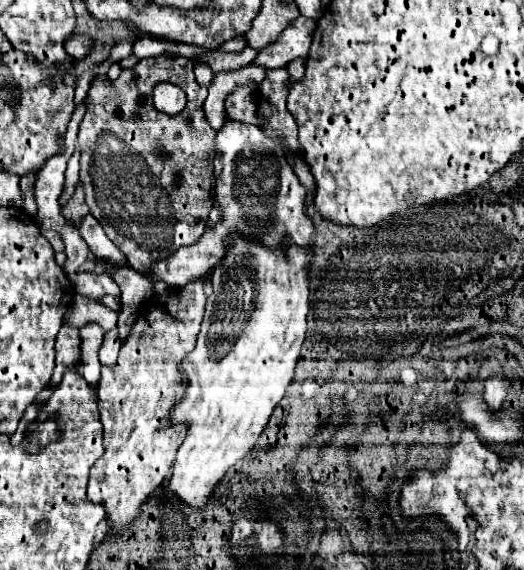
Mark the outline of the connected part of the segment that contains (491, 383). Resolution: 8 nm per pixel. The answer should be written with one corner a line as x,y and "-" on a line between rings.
500,375
484,381
484,399
490,405
490,409
498,411
502,407
504,397
506,397
506,387
508,387
508,381

